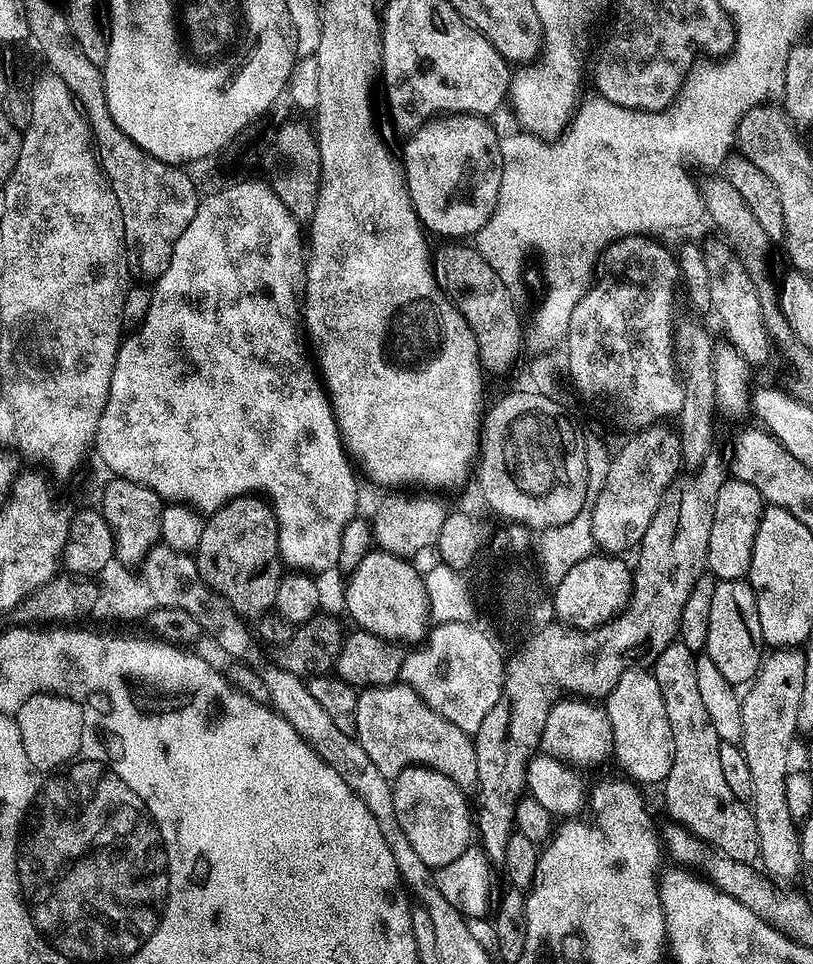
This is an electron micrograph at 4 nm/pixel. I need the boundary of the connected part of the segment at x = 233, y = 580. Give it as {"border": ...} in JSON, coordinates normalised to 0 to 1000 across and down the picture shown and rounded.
{"border":[[[315,512],[294,515],[252,538],[248,562],[239,580],[251,603],[301,641],[319,641],[339,629],[344,599],[352,586],[344,580],[344,547],[339,530],[328,518]]]}

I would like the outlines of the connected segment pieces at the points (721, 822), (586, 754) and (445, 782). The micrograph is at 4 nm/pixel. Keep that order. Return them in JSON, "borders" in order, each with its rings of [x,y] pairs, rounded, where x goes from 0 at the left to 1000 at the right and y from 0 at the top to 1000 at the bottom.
{"borders":[[[[828,666],[819,670],[814,678],[807,685],[807,688],[800,693],[801,699],[809,707],[809,716],[814,716],[814,728],[819,728],[819,745],[824,745],[824,757],[829,766],[829,786],[824,795],[824,803],[817,808],[814,821],[817,821],[817,838],[822,841],[822,846],[828,851],[828,856],[835,857],[850,863],[852,867],[857,867],[860,871],[866,872],[867,876],[873,877],[881,883],[887,884],[889,888],[903,890],[910,896],[929,897],[935,891],[935,874],[932,873],[932,857],[930,851],[925,846],[924,837],[916,831],[903,828],[903,824],[898,820],[898,815],[893,815],[893,807],[888,804],[888,795],[883,787],[883,778],[886,777],[887,769],[883,761],[879,760],[878,753],[875,752],[873,744],[868,741],[867,729],[862,727],[862,720],[857,715],[857,700],[855,699],[856,680],[850,676],[844,669],[838,666]]],[[[695,721],[673,742],[662,776],[668,783],[680,784],[681,787],[691,788],[700,795],[738,793],[747,784],[749,787],[754,779],[753,754],[747,733],[732,725]]],[[[508,795],[494,799],[487,808],[481,810],[482,827],[485,828],[485,844],[490,844],[490,857],[494,857],[494,865],[504,878],[509,878],[509,886],[519,890],[526,899],[535,902],[558,894],[558,890],[567,888],[583,871],[583,846],[578,841],[578,830],[573,827],[572,818],[565,817],[549,803],[533,797]]]]}

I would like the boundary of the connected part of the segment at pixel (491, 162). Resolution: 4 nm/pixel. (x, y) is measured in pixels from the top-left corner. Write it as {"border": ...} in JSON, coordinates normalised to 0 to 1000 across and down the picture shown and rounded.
{"border":[[[563,118],[528,127],[501,144],[494,165],[497,190],[528,242],[546,245],[541,247],[581,247],[608,222],[617,193],[619,162],[614,159],[616,142],[600,128],[594,120]]]}

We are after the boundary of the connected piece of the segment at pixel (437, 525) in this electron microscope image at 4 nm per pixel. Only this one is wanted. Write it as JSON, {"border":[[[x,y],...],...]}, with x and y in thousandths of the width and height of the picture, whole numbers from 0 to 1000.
{"border":[[[487,508],[462,527],[462,536],[456,536],[461,567],[486,577],[512,579],[515,573],[535,570],[539,553],[549,543],[554,527],[540,519],[540,513],[522,508]]]}

